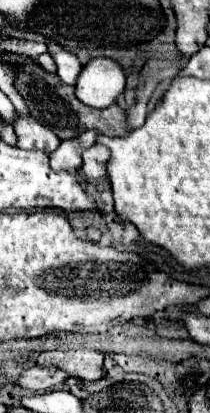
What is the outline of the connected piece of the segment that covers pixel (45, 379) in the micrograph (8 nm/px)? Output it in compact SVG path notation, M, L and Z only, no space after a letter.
M32 367L28 371L22 373L22 377L18 379L18 383L34 393L44 393L48 389L52 389L58 383L64 383L68 379L66 371L60 371L58 367Z

